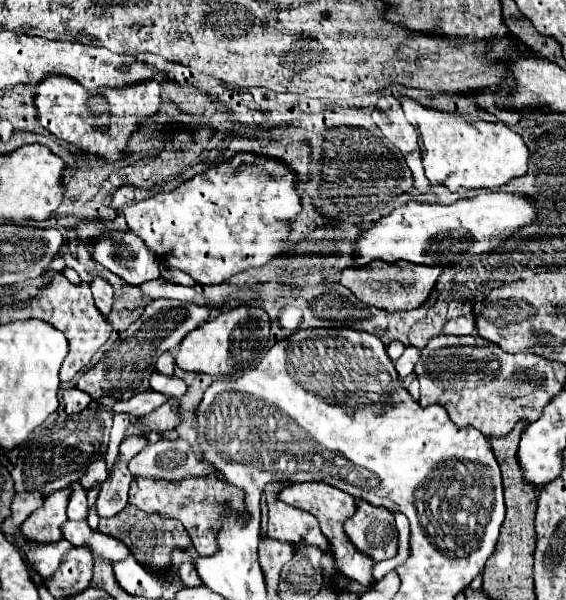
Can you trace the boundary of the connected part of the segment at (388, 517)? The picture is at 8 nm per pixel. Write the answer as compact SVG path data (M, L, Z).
M358 500L354 516L344 522L344 532L358 552L366 552L374 562L396 556L398 532L394 532L394 514Z

